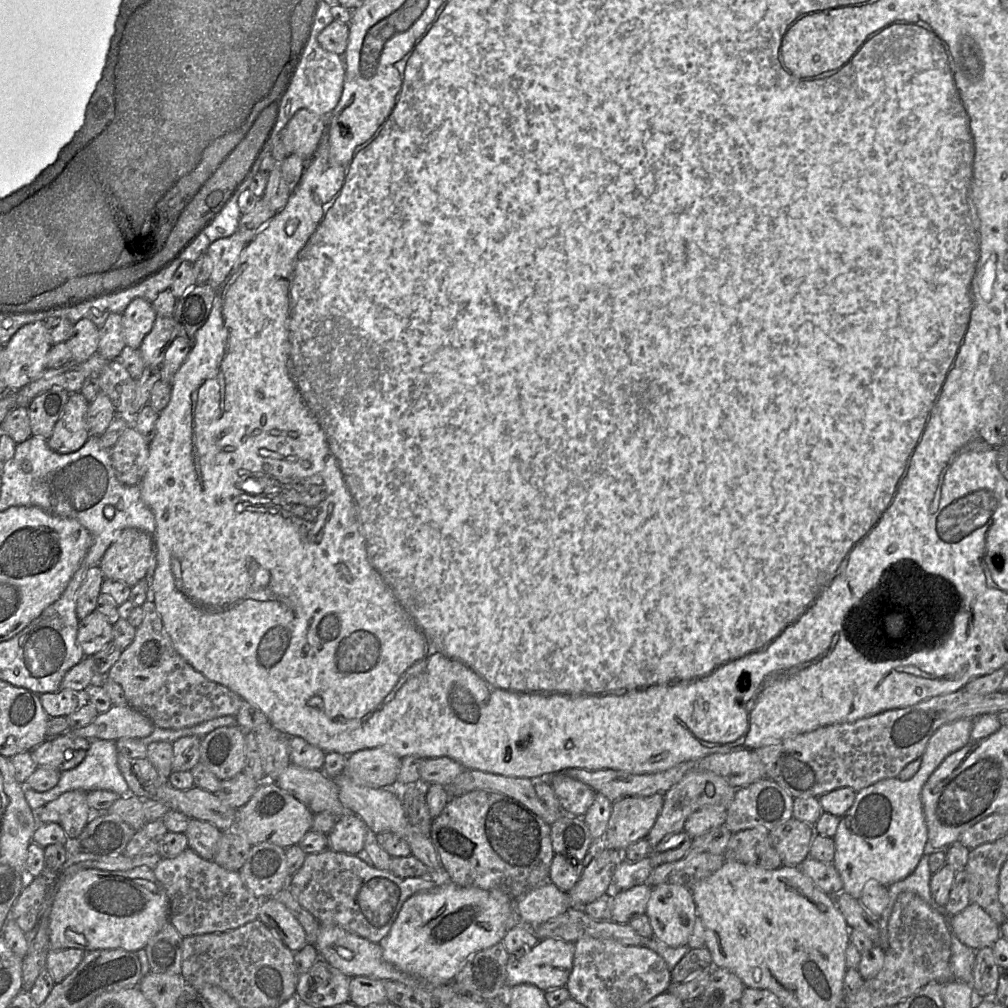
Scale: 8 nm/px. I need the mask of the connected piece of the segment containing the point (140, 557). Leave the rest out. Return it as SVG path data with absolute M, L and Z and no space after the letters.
M136 528L124 529L108 547L98 563L104 578L124 582L130 587L145 578L149 566L152 543L153 535Z

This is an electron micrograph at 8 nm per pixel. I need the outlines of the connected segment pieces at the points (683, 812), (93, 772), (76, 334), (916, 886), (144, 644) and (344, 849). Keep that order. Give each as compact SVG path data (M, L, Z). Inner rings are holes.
M688 772L679 783L664 794L662 809L646 837L652 849L667 835L681 832L687 818L698 809L706 805L719 805L727 808L733 801L736 791L737 788L730 786L723 777L713 772Z
M91 740L90 747L84 760L75 768L61 772L60 779L56 786L46 792L37 792L30 788L25 788L24 796L32 810L41 809L45 804L57 799L61 794L82 790L90 792L93 790L108 790L118 794L120 797L130 794L129 787L124 779L117 762L118 751L115 741L111 740Z
M81 319L74 324L70 338L65 342L72 353L72 361L84 362L99 347L99 327L88 319Z
M924 853L912 874L888 887L888 905L894 905L900 893L910 891L920 896L934 911L941 914L947 920L946 915L949 914L946 912L945 907L936 903L930 891L932 873L929 869L928 858L929 854Z
M150 597L141 605L143 620L132 643L121 651L106 677L120 684L127 705L146 715L155 727L182 729L221 716L236 716L242 698L228 687L206 678L174 648Z
M355 814L339 817L328 835L327 848L350 855L362 849L368 837L368 829L363 820Z

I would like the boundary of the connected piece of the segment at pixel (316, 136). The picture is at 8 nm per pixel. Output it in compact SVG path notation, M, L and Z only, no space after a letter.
M299 110L280 134L286 155L295 154L310 161L325 130L325 117L309 110Z

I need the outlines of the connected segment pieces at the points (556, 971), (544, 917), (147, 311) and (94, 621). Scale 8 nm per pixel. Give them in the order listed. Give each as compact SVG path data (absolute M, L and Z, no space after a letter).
M546 938L534 947L522 946L521 950L510 953L507 961L507 990L519 984L531 984L542 991L565 987L573 967L575 945L559 939Z
M546 882L515 901L515 912L526 924L539 924L554 918L568 909L571 901L568 892Z
M142 298L134 299L121 313L124 341L127 346L139 349L151 331L157 314L152 303Z
M94 610L78 623L77 642L85 656L100 651L113 640L113 626L107 617Z

